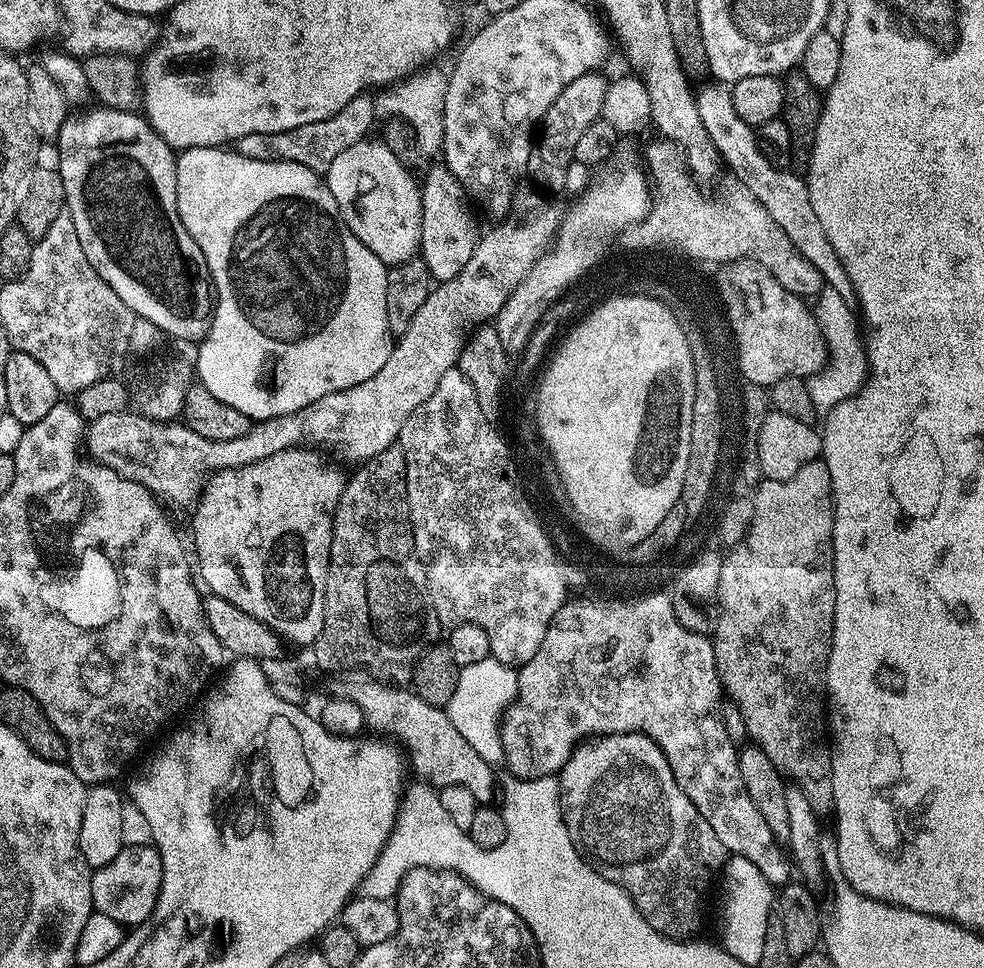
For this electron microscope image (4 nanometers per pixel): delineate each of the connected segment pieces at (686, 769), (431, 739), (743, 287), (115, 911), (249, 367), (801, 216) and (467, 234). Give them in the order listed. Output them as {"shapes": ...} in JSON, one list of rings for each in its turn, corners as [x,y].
{"shapes":[[[[640,600],[640,604],[614,603],[609,606],[573,604],[573,607],[570,607],[569,610],[565,609],[564,612],[556,616],[556,622],[552,624],[548,640],[544,641],[544,646],[541,647],[540,655],[537,656],[537,659],[519,665],[518,679],[520,682],[520,690],[517,693],[514,705],[508,709],[506,717],[502,722],[502,739],[505,745],[512,746],[512,744],[519,742],[520,732],[524,732],[526,739],[532,740],[536,736],[537,742],[540,743],[540,752],[536,752],[536,748],[532,744],[526,745],[525,748],[521,750],[520,760],[522,763],[528,764],[533,760],[533,762],[536,763],[535,771],[537,773],[556,774],[559,773],[564,763],[570,758],[573,748],[589,738],[611,736],[613,732],[643,732],[644,735],[649,736],[655,744],[660,747],[662,754],[666,754],[666,762],[670,762],[670,770],[674,774],[674,778],[678,782],[682,794],[686,794],[686,798],[690,798],[690,802],[694,802],[698,814],[702,814],[702,818],[706,818],[706,822],[710,822],[710,830],[714,830],[714,834],[718,834],[718,842],[722,842],[725,853],[746,858],[746,862],[749,866],[755,869],[755,871],[757,868],[770,883],[776,884],[775,886],[783,886],[793,879],[793,861],[786,855],[781,841],[776,839],[776,835],[772,833],[770,826],[766,826],[766,818],[762,818],[762,814],[758,814],[758,806],[754,806],[750,794],[746,794],[746,786],[742,786],[742,774],[738,770],[738,758],[736,757],[738,748],[726,734],[724,723],[720,717],[722,685],[720,675],[716,669],[716,663],[714,662],[714,646],[709,637],[703,636],[702,634],[694,634],[694,630],[686,630],[686,626],[681,626],[680,666],[654,664],[654,662],[650,662],[650,658],[648,658],[648,644],[646,644],[646,604],[642,604],[642,600]]],[[[367,683],[358,685],[356,692],[354,691],[354,699],[358,706],[362,706],[367,727],[377,733],[405,740],[408,743],[406,754],[410,759],[411,769],[413,766],[420,775],[417,777],[423,778],[437,790],[446,786],[462,786],[470,790],[470,794],[474,794],[477,805],[488,806],[493,803],[492,795],[495,792],[497,795],[498,792],[493,767],[480,757],[470,746],[470,742],[462,738],[445,709],[430,706],[407,687]]],[[[737,263],[721,284],[721,300],[725,300],[731,309],[732,322],[739,328],[744,372],[752,380],[773,384],[786,378],[786,372],[802,377],[820,367],[820,361],[824,359],[823,344],[810,320],[811,314],[806,314],[809,305],[801,297],[790,294],[790,290],[786,290],[786,286],[761,264]]],[[[152,844],[125,846],[114,862],[95,869],[92,874],[92,906],[95,911],[114,918],[114,922],[125,926],[142,923],[154,910],[162,886],[162,858]]],[[[224,146],[186,148],[176,158],[176,209],[182,218],[182,226],[186,226],[190,238],[194,238],[194,242],[198,242],[198,250],[202,250],[214,293],[212,318],[207,332],[199,341],[200,349],[196,352],[196,360],[194,359],[194,372],[199,383],[210,390],[215,398],[234,406],[235,410],[240,410],[253,422],[259,422],[275,416],[294,414],[310,406],[310,402],[326,398],[326,394],[350,390],[350,386],[358,386],[358,382],[374,378],[374,374],[382,370],[386,358],[390,358],[394,343],[394,332],[388,327],[386,318],[388,268],[353,234],[350,226],[346,226],[338,202],[334,202],[334,194],[330,194],[321,173],[289,160],[246,158]]],[[[724,86],[716,87],[720,88],[714,89],[713,92],[697,91],[696,101],[698,102],[698,114],[702,114],[702,126],[706,126],[706,134],[710,134],[710,142],[714,142],[714,146],[720,151],[721,161],[726,165],[727,171],[729,168],[740,179],[739,183],[747,188],[750,194],[754,194],[754,198],[758,198],[758,202],[766,210],[766,214],[770,214],[770,218],[774,218],[774,222],[778,222],[778,226],[782,226],[786,238],[790,238],[790,242],[794,242],[798,254],[802,254],[802,258],[806,258],[806,262],[810,262],[810,266],[814,266],[814,270],[818,270],[818,274],[822,274],[825,285],[838,290],[838,294],[842,294],[842,298],[846,298],[848,304],[855,305],[857,303],[856,291],[850,282],[850,274],[846,274],[846,266],[842,266],[838,254],[834,254],[834,244],[830,242],[830,238],[826,238],[826,230],[822,230],[822,222],[818,222],[818,214],[814,214],[814,205],[810,203],[807,183],[801,177],[799,180],[795,176],[795,174],[797,175],[795,171],[776,167],[770,159],[769,153],[762,147],[757,129],[751,128],[749,124],[742,122],[742,118],[738,118],[738,113],[734,110],[731,91]]],[[[425,183],[420,193],[422,226],[418,252],[426,262],[429,277],[436,282],[454,278],[454,274],[458,274],[458,270],[470,262],[470,254],[474,254],[478,239],[476,220],[468,209],[469,201],[465,193],[459,187],[451,187],[435,188],[434,185]]]]}

